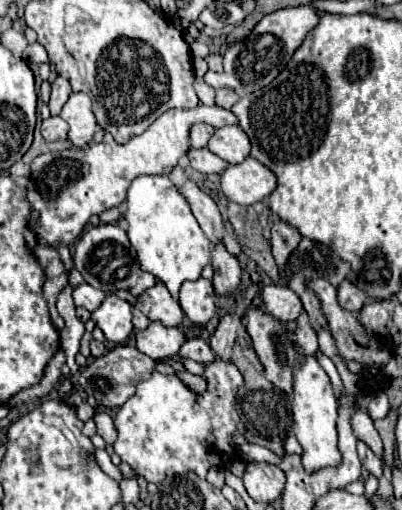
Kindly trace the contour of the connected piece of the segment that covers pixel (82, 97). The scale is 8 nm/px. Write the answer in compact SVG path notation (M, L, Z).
M83 92L71 94L67 104L61 110L61 118L69 124L69 140L71 144L83 148L93 140L97 120L91 110L91 98Z

